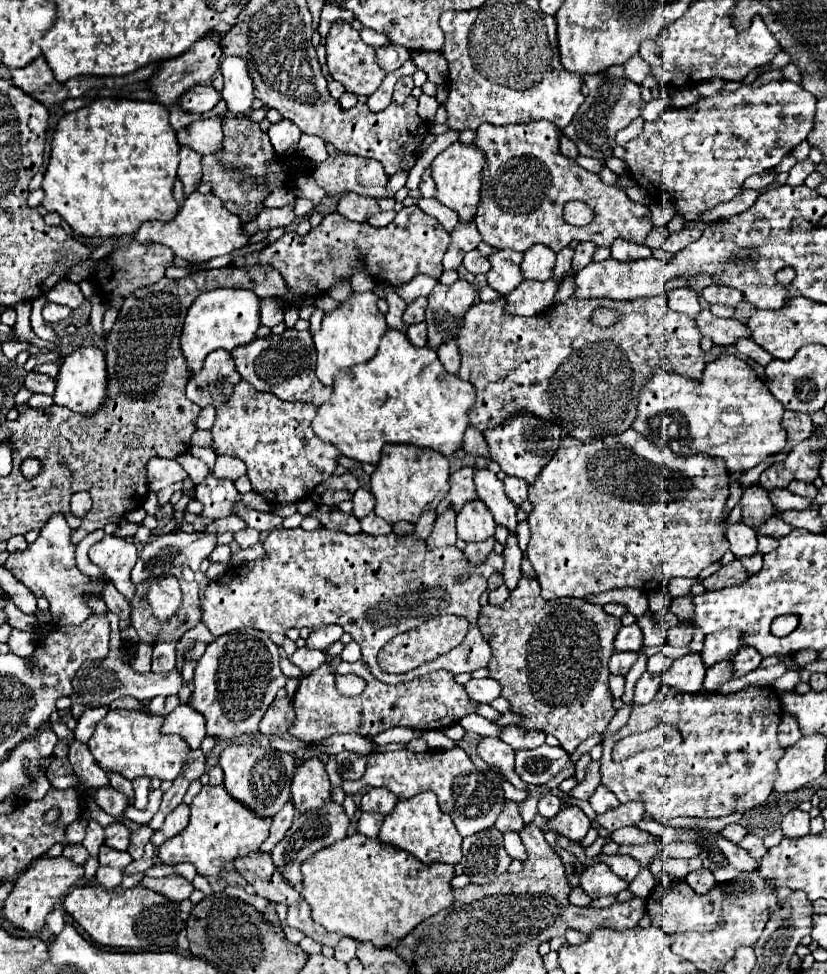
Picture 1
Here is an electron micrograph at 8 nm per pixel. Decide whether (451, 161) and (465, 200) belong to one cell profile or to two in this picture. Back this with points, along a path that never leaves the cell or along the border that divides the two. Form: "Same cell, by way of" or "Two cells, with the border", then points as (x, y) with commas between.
Same cell, by way of (450, 194)

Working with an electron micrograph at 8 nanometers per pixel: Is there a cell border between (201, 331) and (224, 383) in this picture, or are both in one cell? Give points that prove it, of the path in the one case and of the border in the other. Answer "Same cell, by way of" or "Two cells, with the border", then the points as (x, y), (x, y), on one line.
Two cells, with the border (193, 375), (200, 372), (200, 370), (203, 368), (205, 359), (208, 357), (208, 354), (211, 354), (214, 350), (224, 349), (228, 352), (231, 352)

